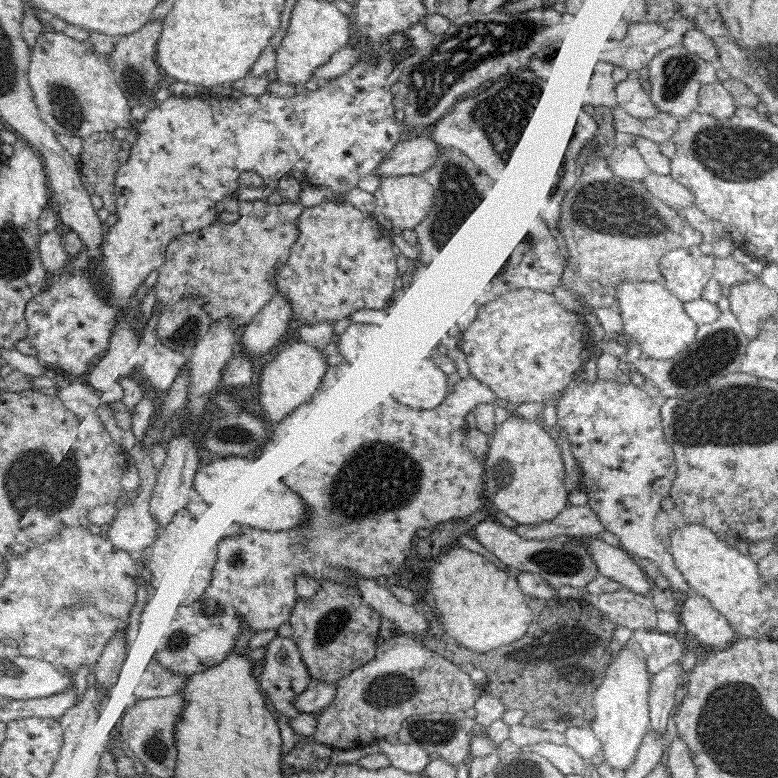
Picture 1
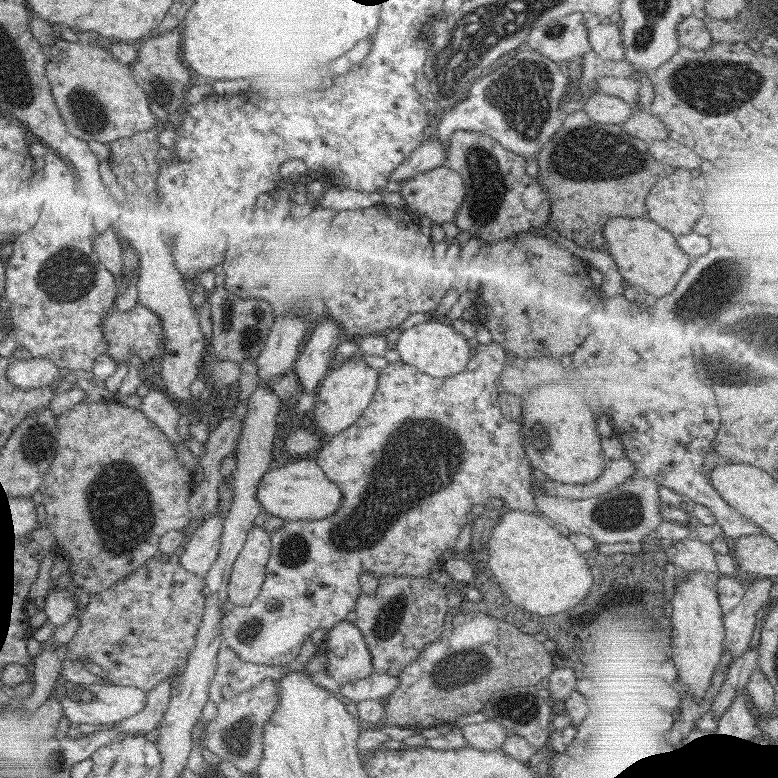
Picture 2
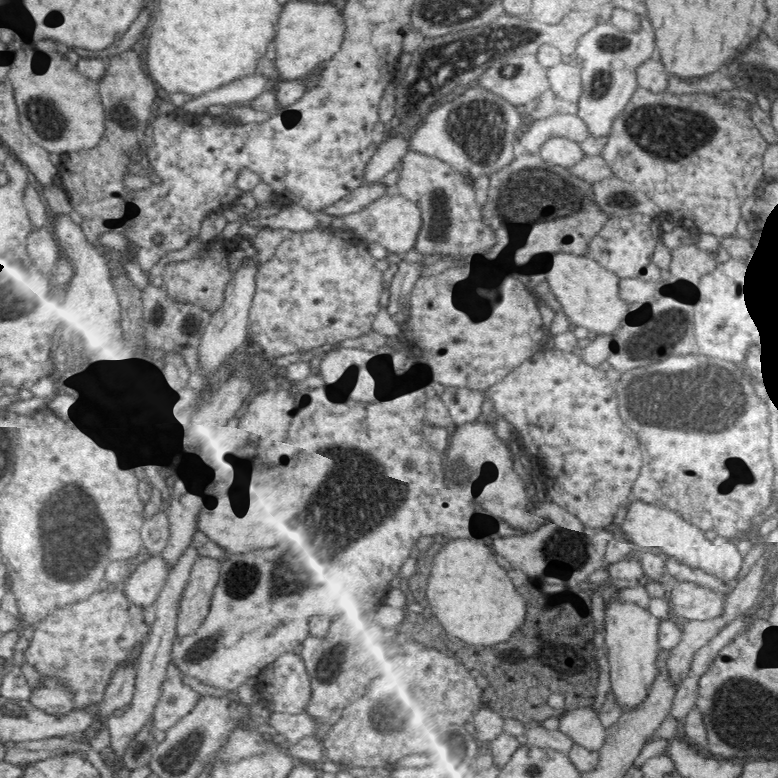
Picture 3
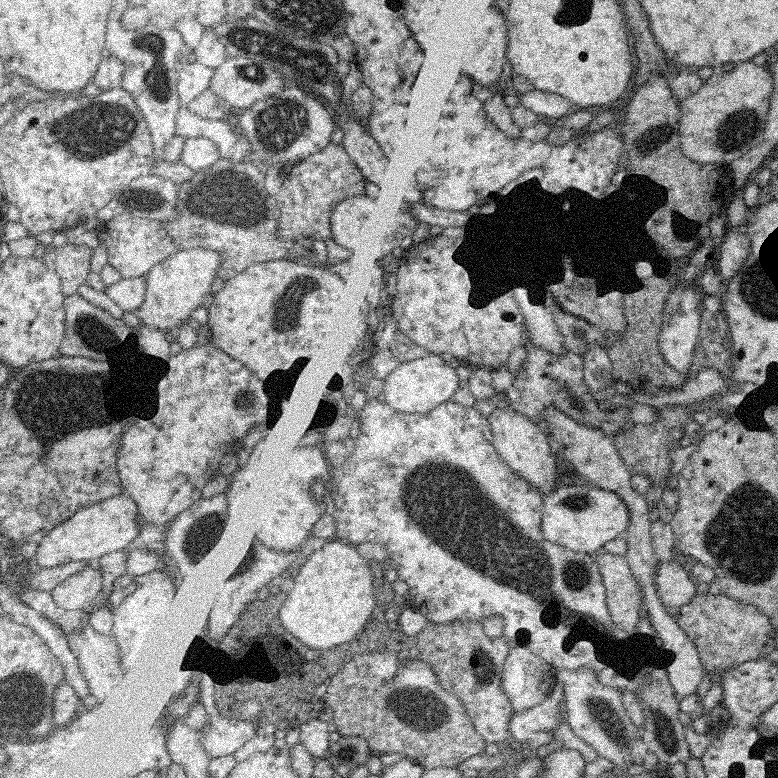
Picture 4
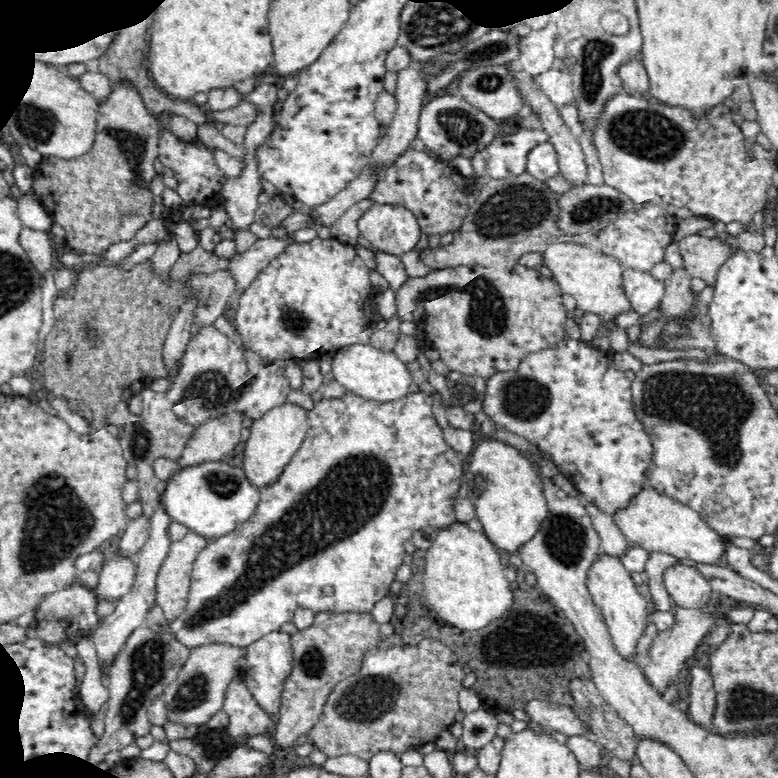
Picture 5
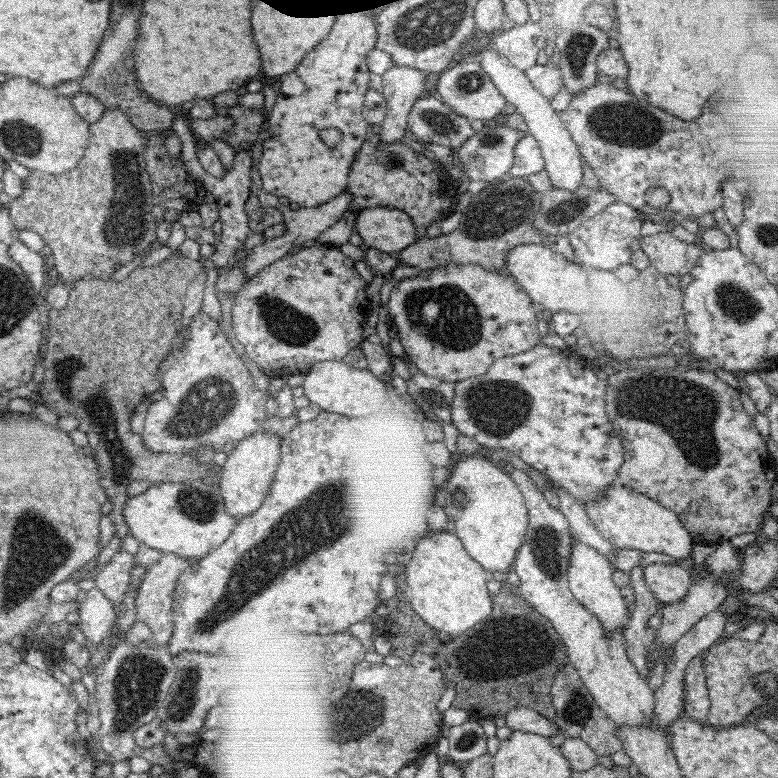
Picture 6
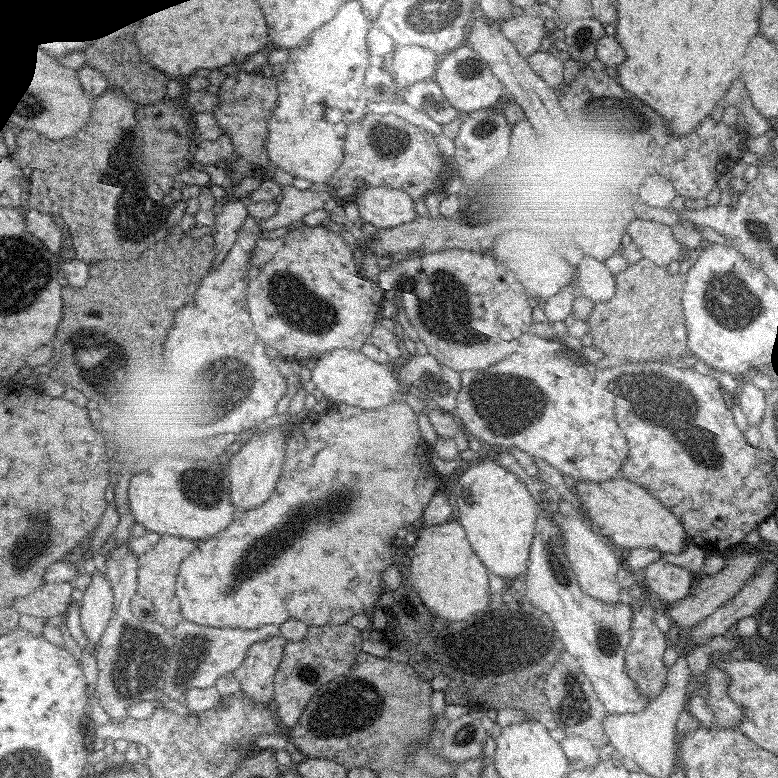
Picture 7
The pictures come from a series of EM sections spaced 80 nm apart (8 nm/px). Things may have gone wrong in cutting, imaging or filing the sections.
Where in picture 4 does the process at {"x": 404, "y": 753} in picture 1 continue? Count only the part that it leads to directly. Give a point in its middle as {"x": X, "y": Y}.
{"x": 402, "y": 777}

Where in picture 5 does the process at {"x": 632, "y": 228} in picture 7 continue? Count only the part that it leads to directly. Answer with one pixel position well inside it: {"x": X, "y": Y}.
{"x": 703, "y": 257}

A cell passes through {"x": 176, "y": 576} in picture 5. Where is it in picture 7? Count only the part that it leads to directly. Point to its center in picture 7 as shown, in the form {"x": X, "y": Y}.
{"x": 157, "y": 570}

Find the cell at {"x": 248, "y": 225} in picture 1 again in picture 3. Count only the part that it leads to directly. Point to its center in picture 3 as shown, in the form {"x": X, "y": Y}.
{"x": 202, "y": 281}

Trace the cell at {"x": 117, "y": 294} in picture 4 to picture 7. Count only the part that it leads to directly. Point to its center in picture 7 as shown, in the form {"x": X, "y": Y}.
{"x": 594, "y": 280}

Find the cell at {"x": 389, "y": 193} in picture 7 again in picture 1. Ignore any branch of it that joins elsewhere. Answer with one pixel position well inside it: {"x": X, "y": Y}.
{"x": 405, "y": 200}

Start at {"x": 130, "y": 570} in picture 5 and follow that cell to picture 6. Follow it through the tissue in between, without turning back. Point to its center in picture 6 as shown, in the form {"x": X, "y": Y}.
{"x": 96, "y": 616}

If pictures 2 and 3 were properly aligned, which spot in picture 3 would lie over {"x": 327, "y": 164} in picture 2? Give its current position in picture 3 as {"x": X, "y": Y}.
{"x": 287, "y": 190}

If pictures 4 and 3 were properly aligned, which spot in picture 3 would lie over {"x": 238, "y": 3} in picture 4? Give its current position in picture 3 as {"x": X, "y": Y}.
{"x": 510, "y": 0}

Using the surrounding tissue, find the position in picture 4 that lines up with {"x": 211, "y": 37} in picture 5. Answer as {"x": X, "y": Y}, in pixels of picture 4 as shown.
{"x": 570, "y": 40}

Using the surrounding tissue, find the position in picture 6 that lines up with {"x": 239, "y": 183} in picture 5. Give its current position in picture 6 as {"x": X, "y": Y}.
{"x": 236, "y": 195}

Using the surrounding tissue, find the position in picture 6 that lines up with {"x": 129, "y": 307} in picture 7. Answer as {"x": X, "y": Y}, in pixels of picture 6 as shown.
{"x": 107, "y": 326}

